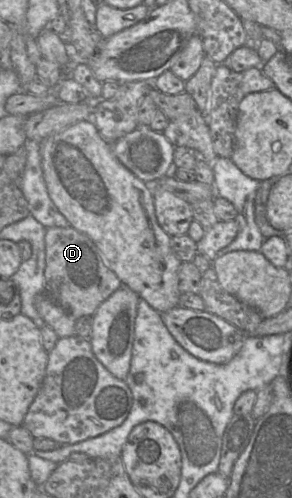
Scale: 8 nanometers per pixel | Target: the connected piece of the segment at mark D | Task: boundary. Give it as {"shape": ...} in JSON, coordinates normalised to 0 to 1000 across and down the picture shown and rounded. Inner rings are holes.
{"shape":[[[247,454],[164,458],[154,468],[154,500],[154,590],[257,643],[288,635],[315,637],[339,614],[418,574],[322,486]]]}

